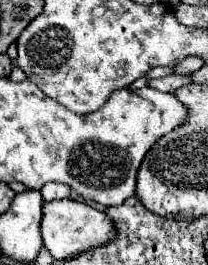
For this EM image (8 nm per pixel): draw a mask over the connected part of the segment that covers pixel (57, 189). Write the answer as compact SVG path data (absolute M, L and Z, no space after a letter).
M46 183L42 189L40 189L44 201L56 201L56 199L66 199L70 197L70 187L62 185L62 183Z

